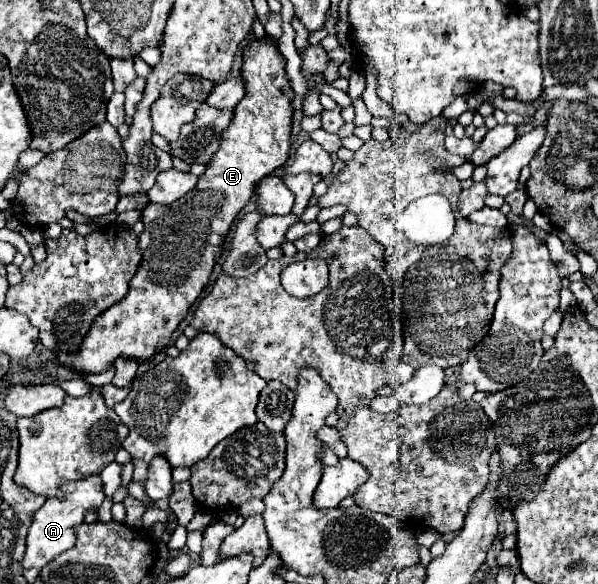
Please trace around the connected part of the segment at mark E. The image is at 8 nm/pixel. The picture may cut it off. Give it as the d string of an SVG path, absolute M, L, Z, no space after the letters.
M266 39L252 41L244 49L246 97L234 107L234 117L228 131L222 133L220 149L212 155L194 191L170 205L148 203L144 207L142 263L130 281L128 295L94 319L76 353L56 355L60 367L78 373L102 373L118 357L146 361L156 355L156 345L158 353L168 347L172 333L206 287L226 233L254 195L254 185L272 175L290 157L294 91L284 67L286 59Z

